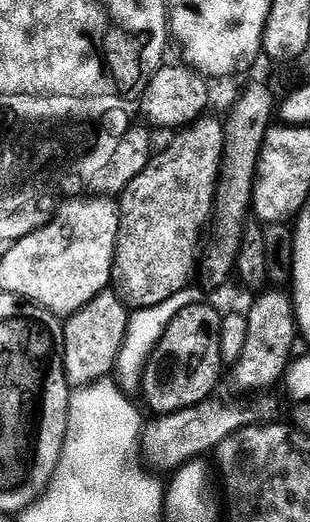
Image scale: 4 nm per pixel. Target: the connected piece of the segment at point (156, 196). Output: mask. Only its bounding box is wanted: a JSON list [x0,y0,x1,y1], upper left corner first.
[111,118,224,309]

